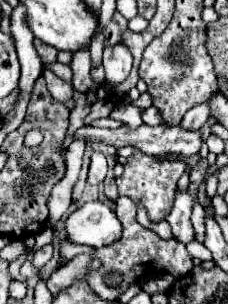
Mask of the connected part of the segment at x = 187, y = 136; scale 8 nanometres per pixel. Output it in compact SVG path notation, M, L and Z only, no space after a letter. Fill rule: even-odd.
M142 124L140 128L132 130L130 126L122 126L122 128L116 128L116 130L106 130L106 128L80 128L78 130L78 138L86 136L88 142L104 142L104 144L112 144L116 148L120 146L134 146L138 150L142 150L144 154L150 154L150 156L162 156L162 154L178 154L178 156L184 156L184 158L190 158L190 156L196 156L202 148L202 132L200 130L184 130L180 126L176 128L162 128L162 126L146 126Z

